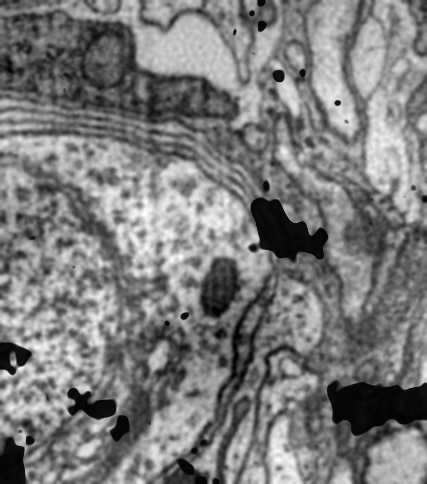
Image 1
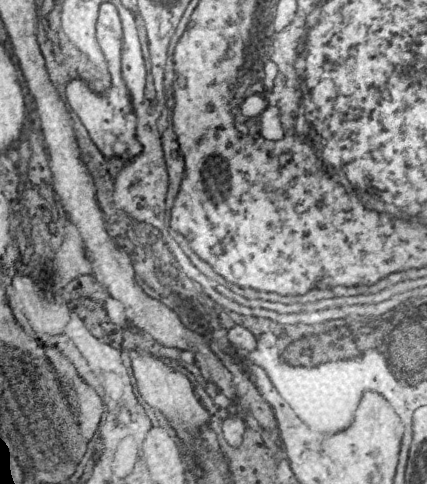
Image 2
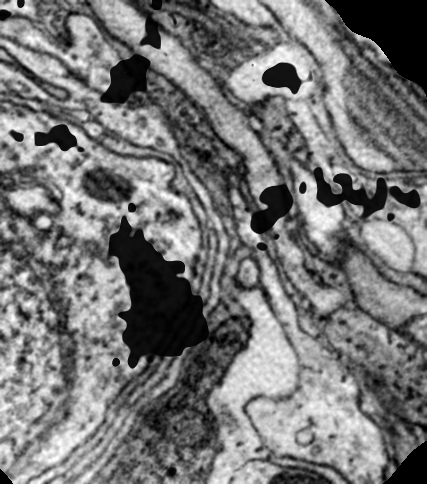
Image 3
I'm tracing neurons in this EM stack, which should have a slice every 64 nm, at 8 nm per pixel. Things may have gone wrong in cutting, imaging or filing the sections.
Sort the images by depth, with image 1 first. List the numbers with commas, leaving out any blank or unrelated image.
1, 2, 3

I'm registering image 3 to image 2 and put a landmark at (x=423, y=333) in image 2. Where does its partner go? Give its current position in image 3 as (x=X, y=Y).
(x=176, y=438)

